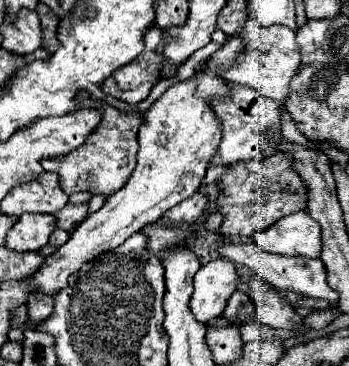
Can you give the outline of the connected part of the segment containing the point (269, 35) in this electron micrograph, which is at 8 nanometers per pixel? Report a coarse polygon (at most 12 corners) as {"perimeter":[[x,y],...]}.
{"perimeter":[[248,19],[244,55],[220,71],[284,103],[300,67],[296,33]]}

